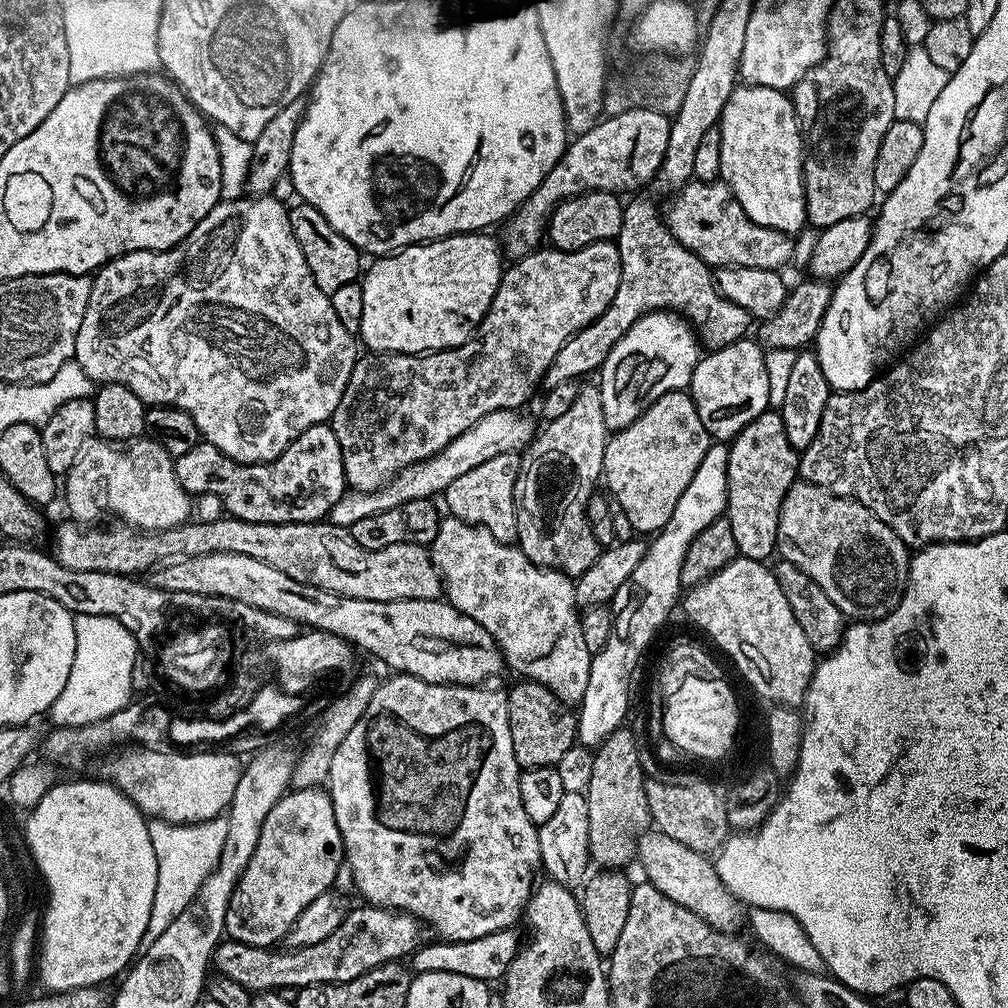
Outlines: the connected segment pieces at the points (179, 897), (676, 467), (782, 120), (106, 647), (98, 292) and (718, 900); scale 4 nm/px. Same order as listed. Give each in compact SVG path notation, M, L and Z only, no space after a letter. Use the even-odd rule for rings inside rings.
M227 815L215 816L197 824L171 824L165 820L148 820L150 842L158 858L158 886L154 890L154 906L150 906L150 922L142 934L141 949L157 941L166 928L191 904L206 878L218 866L226 841Z
M684 390L662 394L630 426L609 435L602 480L608 483L611 499L624 509L636 534L655 534L670 522L678 498L690 486L694 470L698 470L713 442L702 426L702 418L698 418L696 403Z
M741 83L730 94L720 115L718 127L722 138L720 180L727 184L732 197L742 206L744 213L758 226L770 226L789 234L805 231L808 224L804 197L805 146L791 95L770 86Z
M98 614L76 616L74 638L74 666L70 666L70 678L66 678L62 694L58 694L50 709L51 723L58 728L77 728L79 724L106 718L122 710L134 696L131 675L138 642L122 621Z
M269 194L239 200L221 199L214 210L210 210L210 214L206 214L206 218L202 218L202 222L198 222L187 238L174 248L161 252L128 252L109 260L92 280L90 302L82 318L82 326L78 326L74 358L97 385L121 384L134 390L145 406L177 408L190 414L201 437L222 450L222 454L243 464L267 464L269 460L281 456L290 442L297 440L307 428L331 421L358 359L355 343L353 333L338 322L331 295L322 291L318 282L314 282L314 274L310 274L310 266L306 266L302 246L298 246L298 238L294 238L294 230L290 226L285 201Z
M649 830L639 837L638 840L638 864L644 867L647 883L653 884L666 898L678 902L678 906L686 906L698 918L702 918L712 928L717 928L719 932L735 933L736 927L742 922L742 905L735 896L730 894L730 890L720 881L720 875L715 870L713 861L705 853L690 850L690 846L682 846L682 842L674 842L674 838L663 836L661 832Z

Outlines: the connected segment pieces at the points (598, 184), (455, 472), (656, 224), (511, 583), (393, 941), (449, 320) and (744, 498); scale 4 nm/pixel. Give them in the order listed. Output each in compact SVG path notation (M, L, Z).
M655 106L649 108L625 107L623 112L612 112L599 119L592 129L577 135L565 148L562 158L542 178L538 190L526 198L520 207L512 213L510 219L503 225L504 232L508 235L506 240L506 252L509 257L519 258L528 255L529 252L539 249L546 236L546 225L552 217L552 212L564 200L571 196L580 196L583 192L615 192L625 194L640 188L643 184L651 185L656 179L656 171L662 166L662 158L666 158L666 146L670 142L671 119Z
M499 408L486 414L486 418L474 422L470 430L458 434L458 438L454 438L450 446L430 458L411 464L409 468L403 468L389 484L383 484L373 492L345 491L344 496L338 498L338 502L328 511L327 519L335 524L337 529L348 530L354 522L370 518L370 514L402 506L402 502L439 497L450 486L450 482L454 482L454 478L474 470L474 466L482 466L482 462L490 462L490 458L498 458L498 454L503 452L519 453L527 448L538 431L538 424L530 417L523 416L524 414L523 411L511 408Z
M632 200L624 204L622 230L614 242L622 262L618 294L614 294L610 306L606 306L597 320L574 334L566 346L558 350L558 358L554 358L543 378L545 389L562 382L579 381L587 372L599 370L610 350L614 350L617 342L644 317L645 312L667 310L683 316L698 333L699 339L705 345L708 343L707 347L712 350L725 348L749 335L748 327L754 324L754 317L716 291L713 269L677 242L654 201Z
M451 514L441 519L430 545L430 555L434 566L440 569L442 592L448 603L462 614L474 618L478 626L489 632L504 655L505 665L516 672L525 672L523 675L537 684L545 684L565 704L579 705L586 694L586 682L590 682L594 653L586 650L586 641L582 639L581 613L576 607L573 577L532 564L515 543L500 544L490 530L467 524Z
M365 903L364 908L356 908L353 910L345 911L342 922L338 926L338 930L334 930L334 934L330 934L330 938L322 938L322 942L314 942L314 946L302 946L301 948L288 948L283 950L284 952L276 952L280 950L273 950L272 948L251 948L249 944L240 944L237 940L228 938L219 943L216 947L214 955L214 968L217 973L226 978L230 978L234 982L238 982L238 986L247 988L249 992L255 994L258 992L270 992L273 990L295 990L297 988L305 988L306 986L314 986L315 984L341 984L342 982L350 982L354 978L358 978L362 974L366 974L370 970L374 970L378 966L383 964L390 964L393 962L403 961L405 958L411 957L412 953L425 943L426 932L425 925L421 921L417 920L415 916L411 916L408 912L397 912L394 908L378 908L374 904Z
M483 231L460 232L426 244L411 244L398 252L380 254L362 276L362 326L358 336L376 354L427 354L457 348L477 335L506 267L502 244Z
M769 410L758 414L754 422L750 422L728 444L728 506L726 519L730 522L730 530L734 530L736 551L740 556L751 560L769 559L768 555L776 552L776 535L778 534L778 514L784 492L798 479L798 453L790 446L790 438L786 438L786 426L782 422L779 411Z

